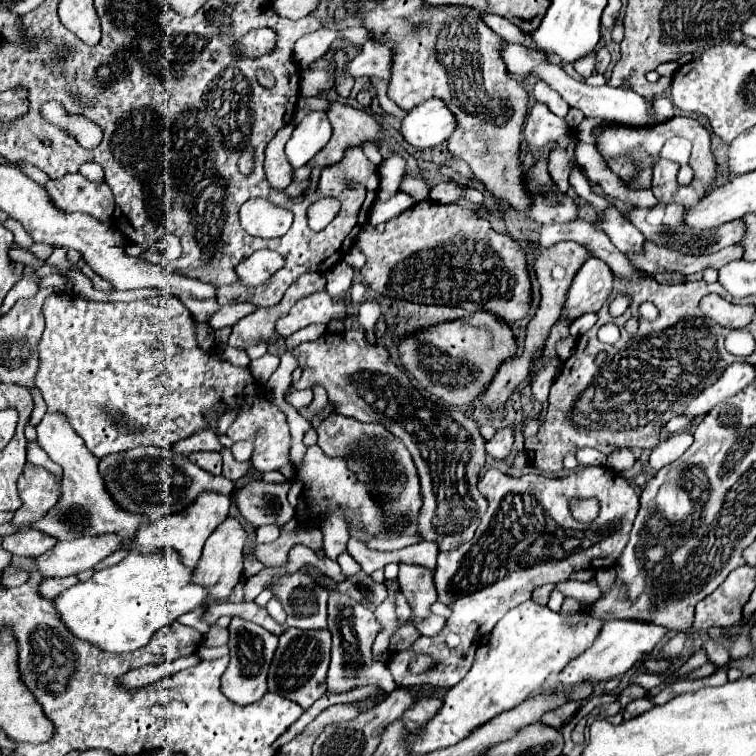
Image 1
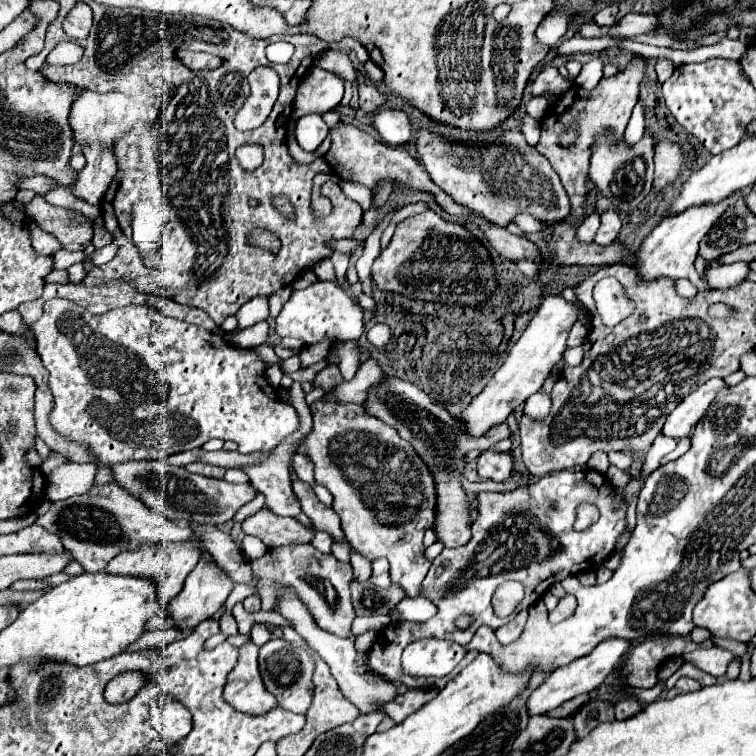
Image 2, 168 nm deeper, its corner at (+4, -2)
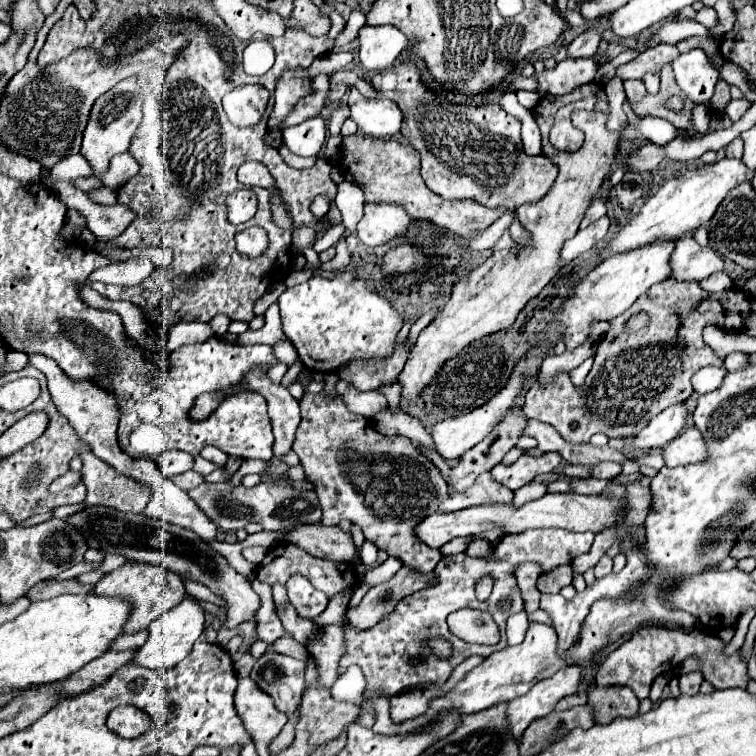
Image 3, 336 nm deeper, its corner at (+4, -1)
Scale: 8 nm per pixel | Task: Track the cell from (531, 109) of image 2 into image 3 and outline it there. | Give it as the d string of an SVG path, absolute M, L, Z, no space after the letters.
M517 90L517 100L519 100L521 106L525 106L527 110L531 110L533 106L537 106L539 94L537 92L527 92L527 90Z

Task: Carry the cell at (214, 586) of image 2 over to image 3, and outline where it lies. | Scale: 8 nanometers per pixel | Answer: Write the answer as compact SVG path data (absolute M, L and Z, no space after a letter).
M193 596L183 598L179 606L175 606L171 612L163 614L149 626L149 638L147 642L137 650L137 656L133 656L133 664L149 668L149 670L167 670L179 664L193 648L195 640L203 634L205 628L205 616L201 606Z

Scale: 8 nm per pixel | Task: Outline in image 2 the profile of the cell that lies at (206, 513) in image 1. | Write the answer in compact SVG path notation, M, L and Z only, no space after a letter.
M193 535L193 541L177 541L177 543L161 543L161 545L141 545L141 549L119 553L113 561L107 565L107 573L113 575L139 575L139 577L153 577L159 591L159 601L163 605L169 605L169 601L183 589L185 577L193 571L193 567L199 561L203 541Z

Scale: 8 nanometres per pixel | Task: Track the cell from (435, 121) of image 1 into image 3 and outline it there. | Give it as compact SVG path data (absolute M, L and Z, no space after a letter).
M387 98L377 100L359 100L351 104L351 116L349 116L363 134L373 138L391 138L399 132L403 114L399 106Z

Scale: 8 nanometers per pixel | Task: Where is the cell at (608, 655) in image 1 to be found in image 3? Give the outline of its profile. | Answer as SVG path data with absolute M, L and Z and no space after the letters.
M571 666L555 672L551 678L545 678L537 682L527 694L507 702L507 720L509 720L509 732L515 740L521 738L525 728L549 712L553 712L555 704L577 692L577 686L581 682L581 668Z

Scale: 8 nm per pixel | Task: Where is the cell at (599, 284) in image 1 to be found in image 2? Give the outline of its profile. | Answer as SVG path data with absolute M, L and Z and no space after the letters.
M547 295L543 299L543 305L535 313L533 321L527 325L521 339L517 341L517 345L511 347L507 361L497 369L497 373L487 383L487 387L459 415L459 419L465 423L465 429L471 435L479 437L489 427L503 423L507 419L507 415L515 411L517 405L521 405L529 395L533 395L541 389L545 377L551 373L553 365L561 359L561 355L567 347L565 341L567 341L569 329L577 321L581 311L583 311L583 305L577 297L575 297L575 303L569 303L563 295Z

